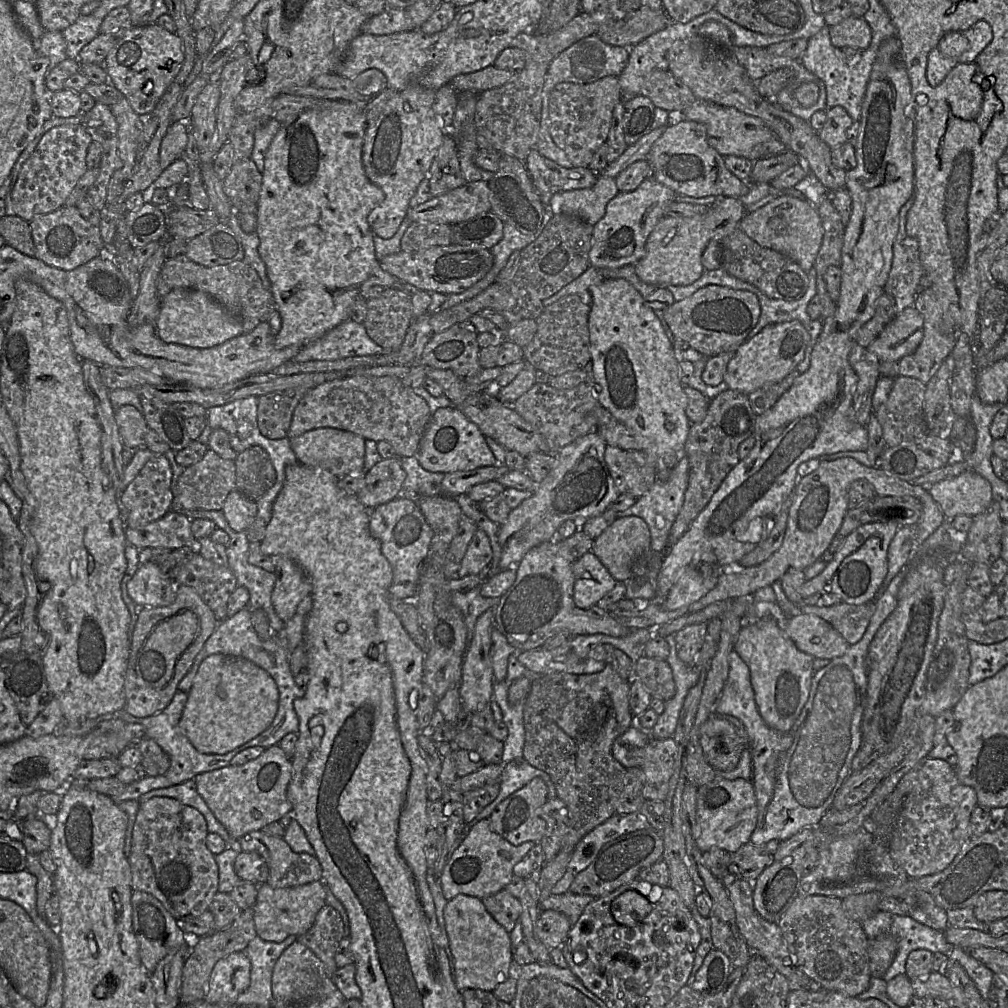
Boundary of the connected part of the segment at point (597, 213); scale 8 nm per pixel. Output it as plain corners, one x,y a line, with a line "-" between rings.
598,175
597,182
591,188
557,191
550,198
548,210
552,214
567,214
578,217
594,225
603,218
608,202
619,193
615,178

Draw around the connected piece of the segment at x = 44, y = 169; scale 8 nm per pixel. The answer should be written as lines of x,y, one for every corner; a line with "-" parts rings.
63,125
49,130
23,164
12,189
16,215
30,222
36,215
47,214
62,207
80,178
88,170
86,156
91,136
80,125

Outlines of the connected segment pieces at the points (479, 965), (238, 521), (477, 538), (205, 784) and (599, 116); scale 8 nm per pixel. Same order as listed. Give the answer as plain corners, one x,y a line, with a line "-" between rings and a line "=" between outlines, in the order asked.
459,894
444,909
446,931
453,957
456,987
493,991
510,977
513,959
510,933
487,911
481,899
=
234,489
228,494
221,511
232,530
245,532
257,518
258,507
256,501
=
477,529
462,559
458,578
479,575
480,571
492,561
493,552
488,535
=
279,745
264,750
257,758
243,765
229,765
203,772
193,779
196,789
217,820
234,840
252,831
260,831
272,822
278,822
292,811
286,791
292,776
290,758
=
606,76
588,84
558,83
550,92
550,135
572,162
573,167
588,167
596,150
607,141
615,105
621,100
619,78

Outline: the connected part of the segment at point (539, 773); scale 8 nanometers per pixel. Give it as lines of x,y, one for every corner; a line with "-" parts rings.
524,758
513,760
504,764
498,796
495,800
489,803
472,822
465,824
463,833
467,834
475,823
490,817
491,813
499,803
501,803
505,798
510,796
515,791
524,787
535,777
542,778
546,783
548,788
548,799
553,799
556,797
556,789
550,776
546,772
529,764

